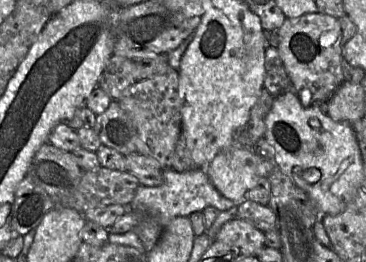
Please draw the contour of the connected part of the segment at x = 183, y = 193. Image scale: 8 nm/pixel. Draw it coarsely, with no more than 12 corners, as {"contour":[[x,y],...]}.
{"contour":[[205,168],[164,169],[159,186],[139,185],[124,206],[165,228],[213,206],[213,241],[237,218],[236,202],[211,183]]}

